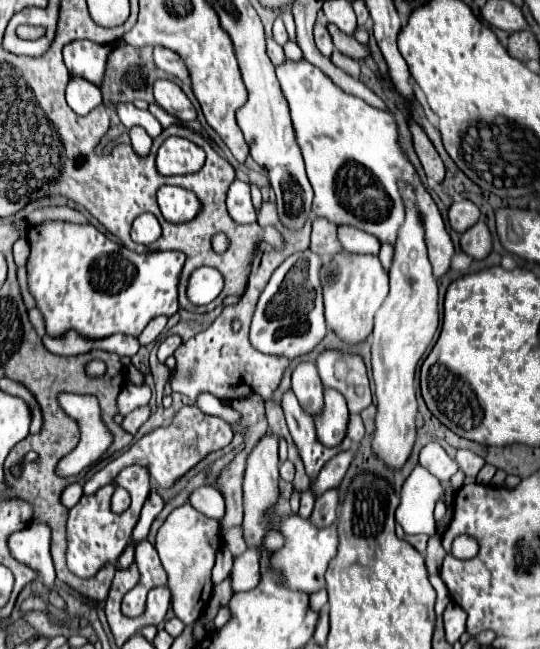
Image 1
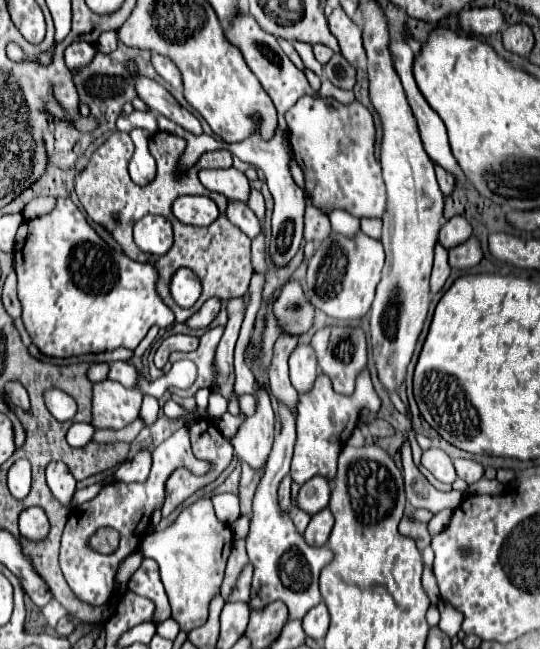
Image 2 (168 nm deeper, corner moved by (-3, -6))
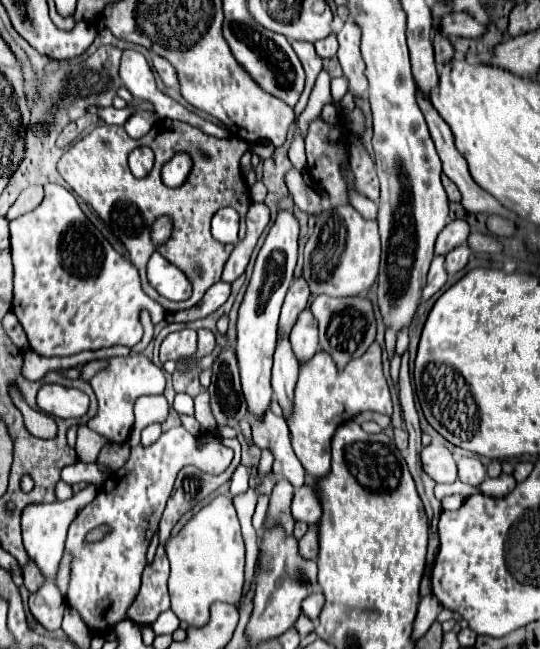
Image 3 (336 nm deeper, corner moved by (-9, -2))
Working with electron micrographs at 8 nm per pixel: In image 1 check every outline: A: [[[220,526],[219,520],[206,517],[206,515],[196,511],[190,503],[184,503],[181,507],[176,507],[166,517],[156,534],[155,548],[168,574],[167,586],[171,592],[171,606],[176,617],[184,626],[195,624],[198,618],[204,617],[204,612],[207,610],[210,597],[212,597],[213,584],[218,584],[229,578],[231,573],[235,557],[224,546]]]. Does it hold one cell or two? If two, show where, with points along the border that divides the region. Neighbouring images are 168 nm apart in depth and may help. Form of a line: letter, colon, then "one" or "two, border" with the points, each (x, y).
A: two, border (223, 544), (217, 550), (211, 570), (211, 580), (213, 583)

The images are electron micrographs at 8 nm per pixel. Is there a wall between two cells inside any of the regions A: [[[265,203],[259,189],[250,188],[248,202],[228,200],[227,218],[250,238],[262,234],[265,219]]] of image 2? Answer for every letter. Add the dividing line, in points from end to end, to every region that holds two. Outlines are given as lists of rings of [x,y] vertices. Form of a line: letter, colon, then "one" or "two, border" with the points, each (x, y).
A: two, border (247, 202), (246, 204), (262, 225)

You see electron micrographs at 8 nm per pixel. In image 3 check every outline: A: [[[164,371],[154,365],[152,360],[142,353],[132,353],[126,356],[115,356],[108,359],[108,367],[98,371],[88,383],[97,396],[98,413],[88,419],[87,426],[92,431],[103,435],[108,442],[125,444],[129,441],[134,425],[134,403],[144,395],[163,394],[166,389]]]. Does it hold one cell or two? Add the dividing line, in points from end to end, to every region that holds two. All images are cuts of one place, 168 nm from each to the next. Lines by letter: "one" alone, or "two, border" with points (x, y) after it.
A: one

